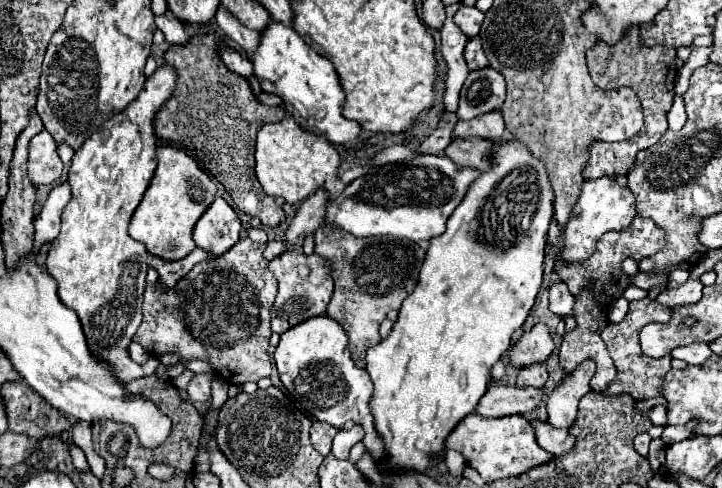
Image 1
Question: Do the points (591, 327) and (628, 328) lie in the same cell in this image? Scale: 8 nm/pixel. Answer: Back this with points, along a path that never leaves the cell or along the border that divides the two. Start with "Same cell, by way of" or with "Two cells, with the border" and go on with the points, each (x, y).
Two cells, with the border (603, 393), (608, 389), (608, 385), (614, 381), (617, 374), (614, 361), (611, 359), (606, 343), (602, 340), (602, 330), (606, 328), (609, 322)

